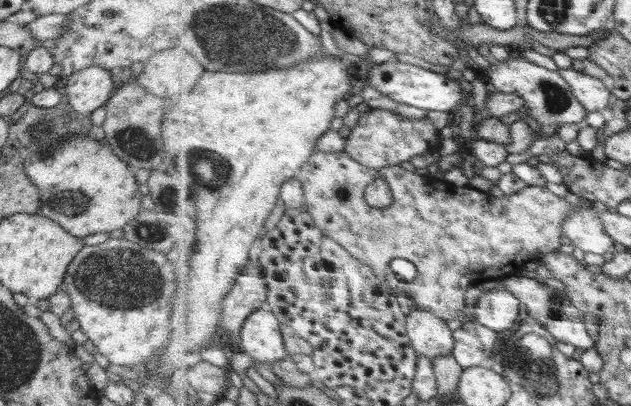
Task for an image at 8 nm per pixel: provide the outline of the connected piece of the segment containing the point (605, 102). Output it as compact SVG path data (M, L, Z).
M575 67L560 69L562 76L572 85L575 95L589 111L603 111L609 107L612 90L601 79L580 72Z

